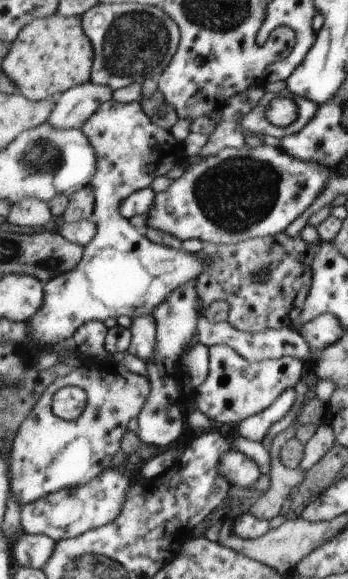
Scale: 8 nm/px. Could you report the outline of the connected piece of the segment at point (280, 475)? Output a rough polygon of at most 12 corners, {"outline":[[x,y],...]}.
{"outline":[[297,419],[275,435],[268,489],[247,513],[272,520],[295,487],[307,478],[280,460],[281,448],[295,436]]}

